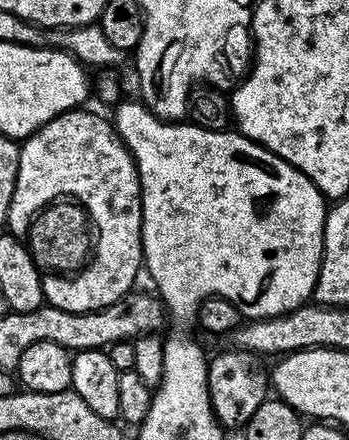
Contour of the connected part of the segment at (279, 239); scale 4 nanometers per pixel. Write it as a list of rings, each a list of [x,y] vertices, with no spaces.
[[[119,103],[113,109],[112,123],[118,136],[126,143],[126,148],[134,155],[134,165],[138,168],[138,177],[142,187],[142,255],[144,268],[154,279],[157,295],[160,297],[165,311],[170,312],[178,320],[193,321],[198,315],[198,307],[209,296],[219,296],[231,300],[237,305],[239,312],[245,319],[266,319],[282,316],[307,303],[313,295],[315,282],[319,276],[319,266],[322,264],[322,243],[324,242],[324,222],[328,211],[328,201],[322,191],[312,183],[300,170],[296,170],[284,158],[269,152],[263,144],[249,140],[237,130],[217,132],[204,130],[193,122],[171,122],[162,120],[156,114],[146,109],[145,104]]]

